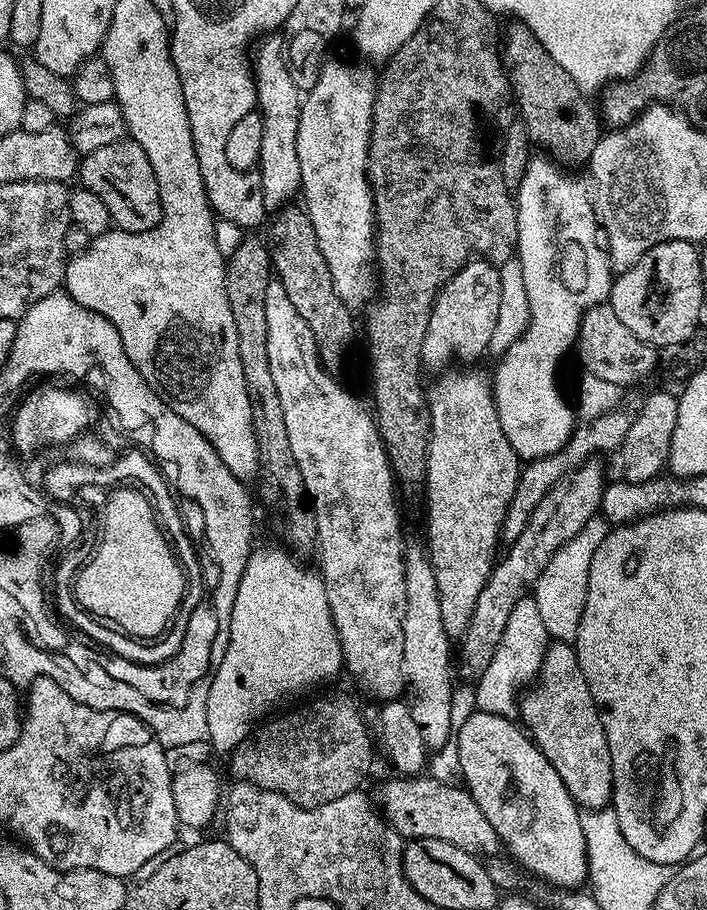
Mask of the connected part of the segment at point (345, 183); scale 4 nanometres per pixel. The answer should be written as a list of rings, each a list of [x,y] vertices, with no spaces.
[[[325,59],[320,68],[320,77],[315,86],[303,97],[298,118],[298,166],[302,170],[300,186],[302,189],[303,207],[306,209],[310,222],[314,226],[314,234],[318,238],[318,250],[322,250],[322,258],[326,258],[326,266],[330,266],[330,278],[334,278],[334,290],[338,290],[338,298],[351,310],[358,310],[368,299],[371,301],[378,292],[378,276],[374,271],[374,237],[376,230],[376,210],[372,203],[372,186],[368,182],[368,147],[372,133],[372,111],[376,101],[376,84],[374,76],[368,72],[359,72],[352,64],[343,64],[340,60]]]

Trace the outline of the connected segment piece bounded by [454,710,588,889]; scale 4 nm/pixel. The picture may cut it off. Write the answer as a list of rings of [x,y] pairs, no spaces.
[[[472,710],[461,724],[459,721],[454,739],[463,787],[478,802],[490,826],[494,826],[503,851],[525,873],[560,888],[579,889],[588,879],[588,847],[586,834],[582,834],[581,809],[570,790],[566,790],[566,782],[558,778],[558,770],[550,766],[546,754],[540,752],[532,737],[515,719]]]

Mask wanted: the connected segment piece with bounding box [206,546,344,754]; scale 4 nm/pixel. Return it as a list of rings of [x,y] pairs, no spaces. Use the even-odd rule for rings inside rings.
[[[256,546],[249,554],[249,561],[246,562],[238,585],[233,613],[230,615],[230,638],[226,652],[218,660],[207,681],[207,741],[216,754],[231,754],[250,735],[257,721],[269,715],[268,708],[274,707],[283,696],[292,696],[311,684],[320,684],[330,679],[336,671],[341,671],[344,663],[344,656],[340,653],[340,639],[330,614],[330,602],[326,598],[326,586],[319,571],[312,569],[311,572],[303,568],[287,547],[279,547]]]

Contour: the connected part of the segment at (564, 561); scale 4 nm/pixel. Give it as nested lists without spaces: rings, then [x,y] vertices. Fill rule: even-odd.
[[[597,518],[586,522],[562,550],[546,562],[546,570],[536,579],[534,585],[534,598],[538,602],[538,610],[542,617],[542,623],[546,625],[549,637],[556,642],[575,641],[578,634],[578,626],[582,622],[582,610],[586,610],[586,590],[590,586],[590,562],[602,546],[604,539],[608,537],[610,525],[607,520]]]

